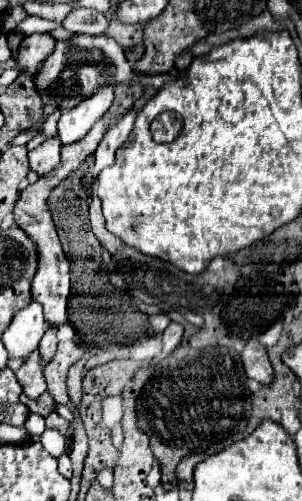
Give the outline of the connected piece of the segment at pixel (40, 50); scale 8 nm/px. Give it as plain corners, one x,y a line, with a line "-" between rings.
32,34
22,40
22,48
18,54
18,66
38,70
42,62
54,52
56,40
52,34

